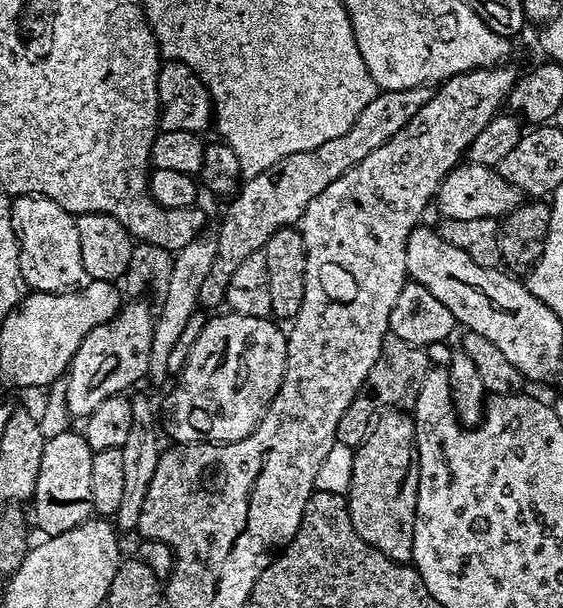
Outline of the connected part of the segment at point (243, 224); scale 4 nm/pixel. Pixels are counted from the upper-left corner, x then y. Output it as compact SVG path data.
M429 85L400 91L383 90L369 101L344 135L313 148L312 151L285 156L260 175L245 180L238 192L233 194L229 202L231 205L222 217L222 226L216 235L217 245L212 271L205 276L204 283L200 286L199 306L221 306L226 300L228 283L232 283L236 267L240 267L240 263L244 263L244 259L248 259L252 254L265 250L268 239L272 239L277 229L297 226L308 203L312 203L316 195L320 195L325 187L334 183L356 163L360 163L361 159L366 159L372 151L376 151L377 147L382 146L396 131L404 127L404 124L434 97L434 90L435 88Z

